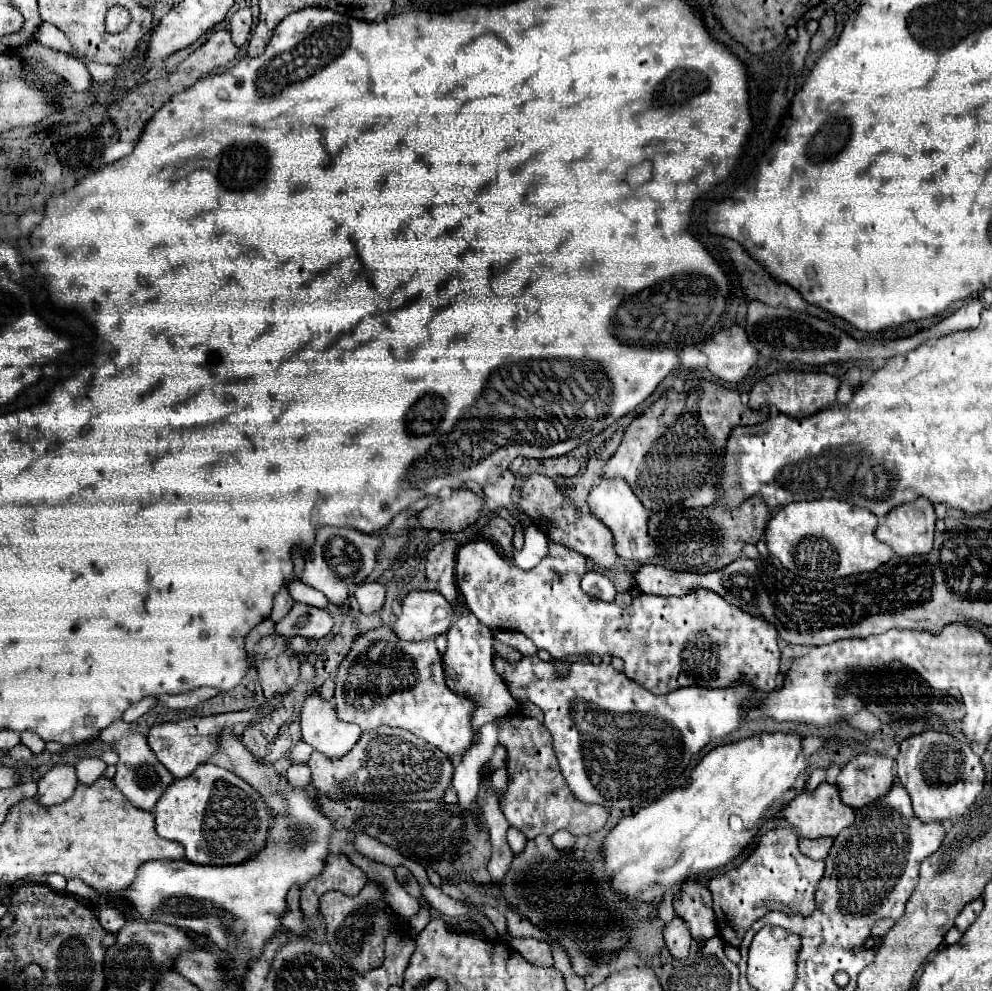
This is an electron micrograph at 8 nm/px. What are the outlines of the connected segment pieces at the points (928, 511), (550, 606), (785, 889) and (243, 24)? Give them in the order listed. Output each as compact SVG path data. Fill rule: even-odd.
M928 499L898 505L892 509L876 529L876 537L888 543L900 557L926 555L934 541L934 507Z
M474 539L458 549L458 589L464 595L468 609L488 627L502 627L520 631L534 641L538 649L546 649L554 659L568 657L620 657L624 661L624 673L646 687L652 693L668 693L678 687L728 687L732 679L750 681L760 691L772 691L780 673L780 649L778 633L768 621L744 613L730 605L718 593L710 589L694 589L684 597L656 597L640 595L628 609L614 603L604 603L582 593L580 577L588 571L586 559L550 541L550 555L538 563L532 571L522 571L508 563L496 547L486 539Z
M772 829L768 831L754 853L736 869L730 869L722 875L716 875L708 881L708 889L714 897L714 913L718 923L718 935L724 943L740 947L744 933L750 925L766 915L768 911L784 911L786 915L812 915L816 909L814 893L824 877L824 863L812 861L800 855L798 835L792 829ZM770 903L786 905L788 909L770 909ZM758 907L764 907L762 913L756 913Z
M244 7L240 11L236 11L230 19L230 33L232 33L232 41L242 47L248 41L252 29L252 11L250 7Z

